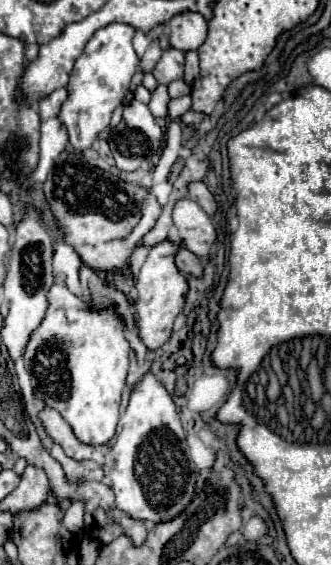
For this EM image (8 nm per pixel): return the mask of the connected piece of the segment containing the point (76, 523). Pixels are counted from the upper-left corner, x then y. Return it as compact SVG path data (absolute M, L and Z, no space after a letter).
M75 501L73 505L69 505L65 509L65 517L63 517L63 525L71 531L71 533L81 533L83 531L83 501Z

